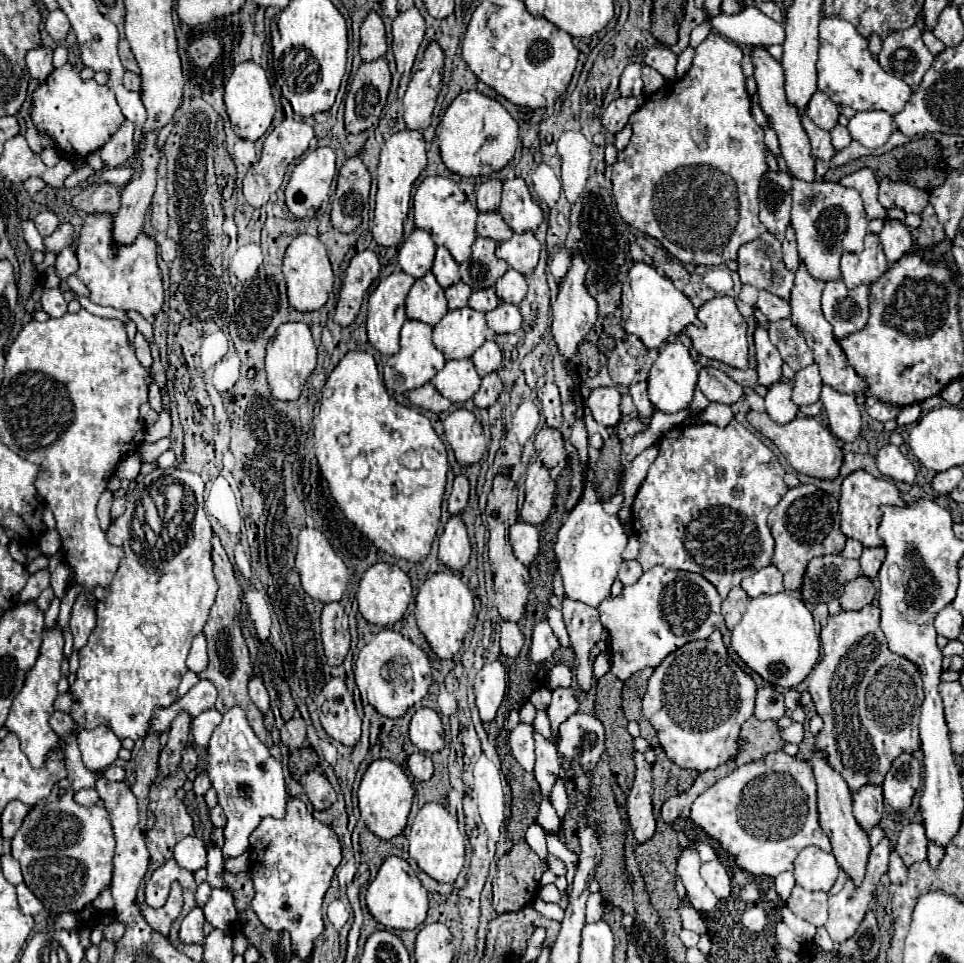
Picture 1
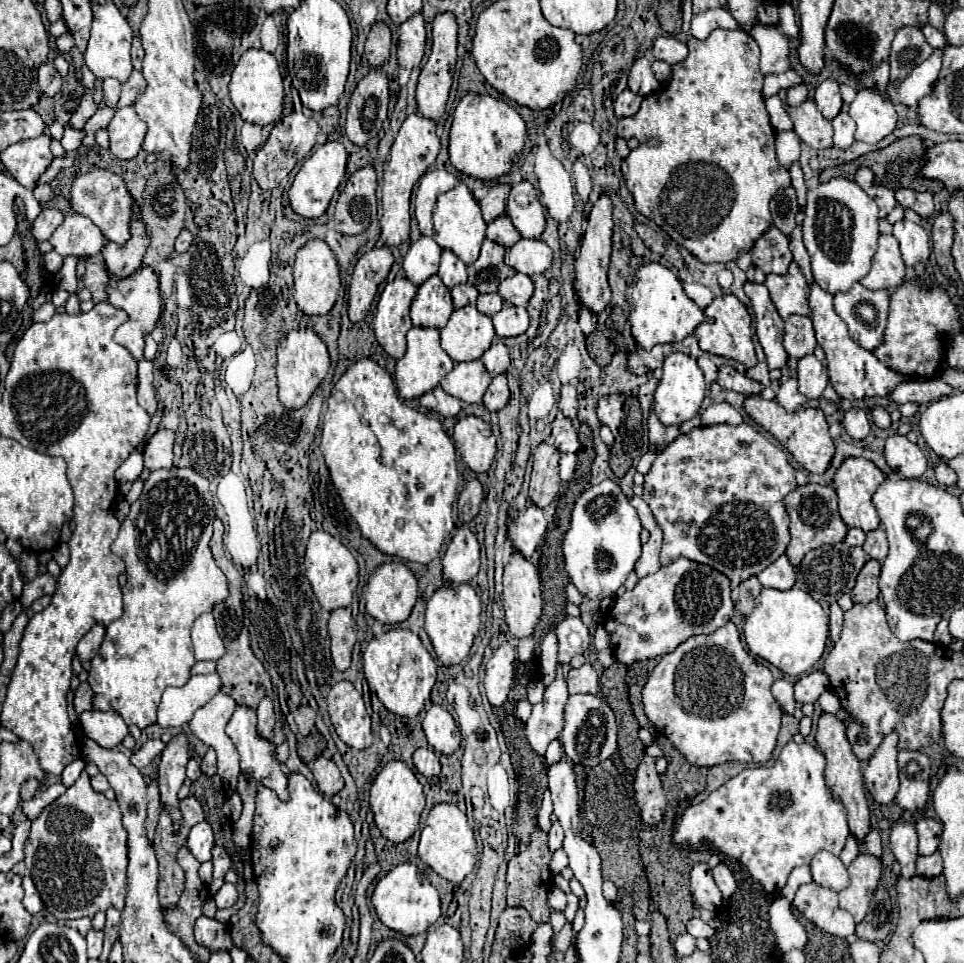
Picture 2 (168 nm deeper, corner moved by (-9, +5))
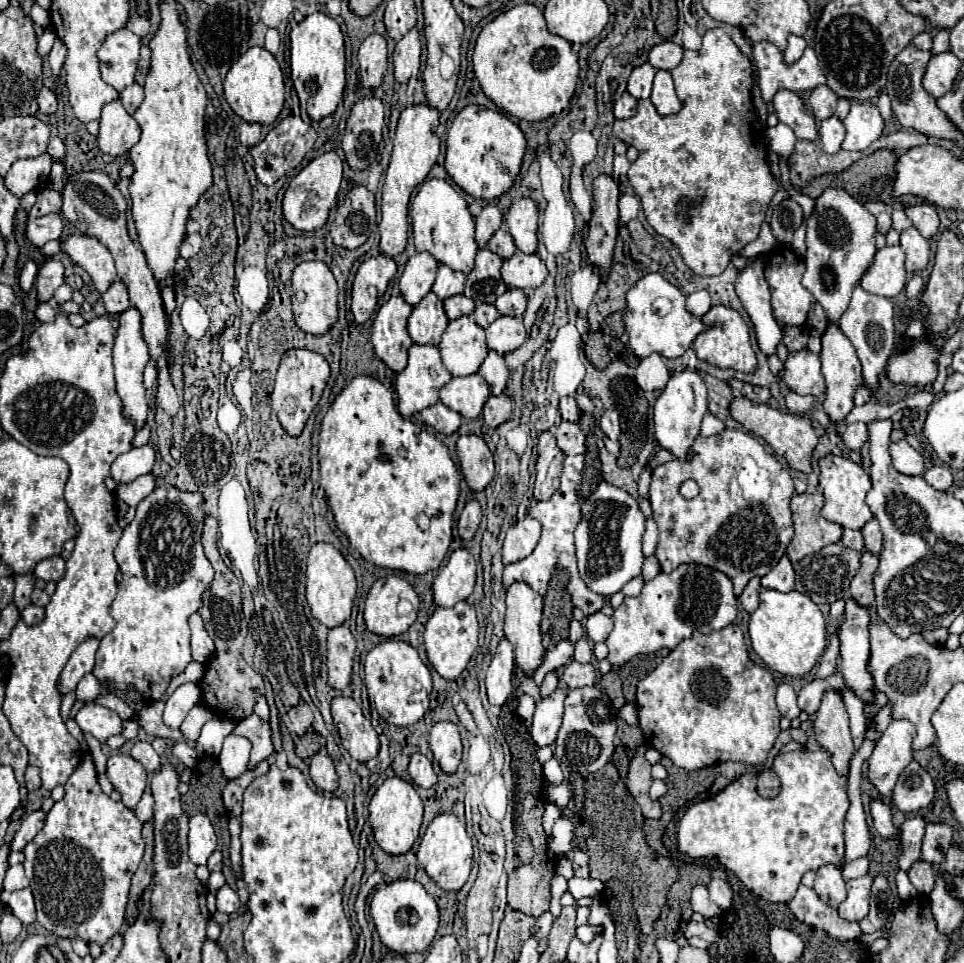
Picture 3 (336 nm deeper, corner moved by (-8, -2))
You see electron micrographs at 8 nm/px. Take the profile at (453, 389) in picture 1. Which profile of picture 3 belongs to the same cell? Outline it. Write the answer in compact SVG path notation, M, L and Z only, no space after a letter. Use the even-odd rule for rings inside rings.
M478 373L468 377L452 377L452 381L440 389L440 401L466 419L476 419L488 397L488 383Z

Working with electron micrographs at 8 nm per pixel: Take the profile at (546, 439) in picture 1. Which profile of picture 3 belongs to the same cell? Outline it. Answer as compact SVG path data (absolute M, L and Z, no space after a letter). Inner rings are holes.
M562 421L556 427L556 441L558 447L566 453L566 455L578 455L586 451L586 437L584 431L580 429L578 423L570 423L570 421Z

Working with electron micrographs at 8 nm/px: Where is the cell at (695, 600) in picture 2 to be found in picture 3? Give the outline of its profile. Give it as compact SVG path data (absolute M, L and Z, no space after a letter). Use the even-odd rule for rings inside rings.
M680 565L672 573L660 573L648 581L638 597L626 597L614 611L614 629L606 639L608 661L614 667L624 665L640 653L654 653L658 649L674 649L692 631L712 633L724 629L736 619L736 595L726 573L706 565Z

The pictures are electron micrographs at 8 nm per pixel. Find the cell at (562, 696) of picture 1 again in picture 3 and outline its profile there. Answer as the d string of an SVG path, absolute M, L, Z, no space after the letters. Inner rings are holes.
M572 659L572 661L562 669L562 679L566 681L568 689L594 685L594 677L596 677L596 671L594 671L592 663L578 663L578 661Z

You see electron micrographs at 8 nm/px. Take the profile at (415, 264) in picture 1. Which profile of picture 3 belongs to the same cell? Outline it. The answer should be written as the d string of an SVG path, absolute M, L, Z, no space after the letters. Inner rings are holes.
M428 251L416 253L414 257L408 259L404 273L398 279L400 295L408 305L416 307L430 293L436 279L436 269L438 261Z

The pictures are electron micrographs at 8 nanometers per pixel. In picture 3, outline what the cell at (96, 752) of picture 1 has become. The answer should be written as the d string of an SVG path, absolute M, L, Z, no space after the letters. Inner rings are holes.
M86 701L74 719L82 731L94 735L100 743L122 731L122 719L96 701Z

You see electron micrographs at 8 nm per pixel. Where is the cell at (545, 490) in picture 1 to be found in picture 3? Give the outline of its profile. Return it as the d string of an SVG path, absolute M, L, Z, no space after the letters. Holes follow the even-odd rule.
M550 431L538 437L538 461L536 461L536 483L534 497L538 501L548 501L560 485L564 453L558 449L556 439Z

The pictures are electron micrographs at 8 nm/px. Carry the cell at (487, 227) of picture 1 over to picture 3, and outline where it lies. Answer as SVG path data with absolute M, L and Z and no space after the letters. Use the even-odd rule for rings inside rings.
M502 227L502 229L498 229L498 231L492 235L492 239L488 241L488 249L490 249L492 253L496 253L498 257L508 259L508 257L514 255L516 245L514 245L512 235Z

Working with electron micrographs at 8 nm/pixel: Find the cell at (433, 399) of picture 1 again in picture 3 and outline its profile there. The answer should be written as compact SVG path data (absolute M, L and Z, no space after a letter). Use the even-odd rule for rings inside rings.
M436 403L436 405L420 411L420 419L442 435L456 433L462 423L462 417L456 411L448 409L444 403Z

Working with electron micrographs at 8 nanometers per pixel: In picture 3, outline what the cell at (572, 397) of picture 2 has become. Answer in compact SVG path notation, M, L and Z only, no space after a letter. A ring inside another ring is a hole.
M574 397L560 399L560 415L564 421L578 421L580 419L580 409L578 409Z

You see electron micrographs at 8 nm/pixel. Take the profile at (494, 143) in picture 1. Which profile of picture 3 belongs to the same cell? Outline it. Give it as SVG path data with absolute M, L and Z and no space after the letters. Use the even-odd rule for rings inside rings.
M468 105L454 117L446 145L446 173L462 191L486 201L504 195L514 185L526 151L526 139L518 125L500 111L480 105Z

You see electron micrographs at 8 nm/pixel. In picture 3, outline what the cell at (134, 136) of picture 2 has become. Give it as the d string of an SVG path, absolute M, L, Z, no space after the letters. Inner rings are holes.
M112 101L102 109L98 145L108 155L124 155L140 139L140 127L136 119L122 107L120 101Z

